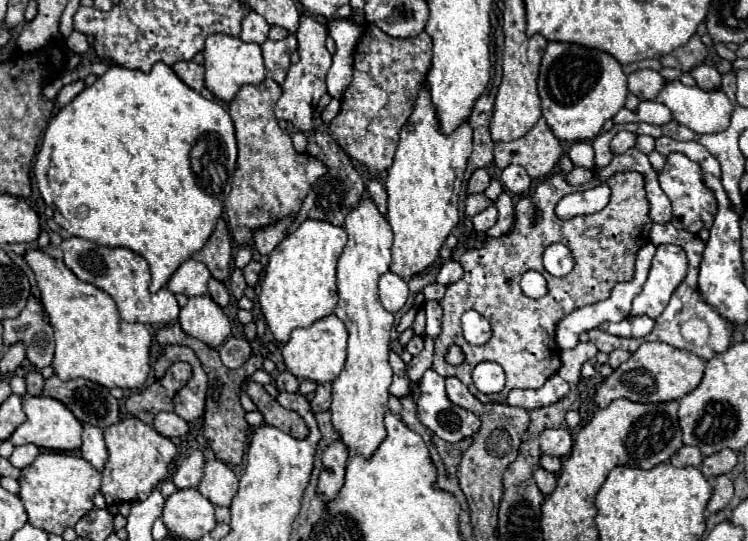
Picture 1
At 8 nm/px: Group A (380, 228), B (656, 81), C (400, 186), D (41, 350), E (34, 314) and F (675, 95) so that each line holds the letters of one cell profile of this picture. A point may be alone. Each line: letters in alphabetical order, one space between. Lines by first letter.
A
B
C
D E
F

